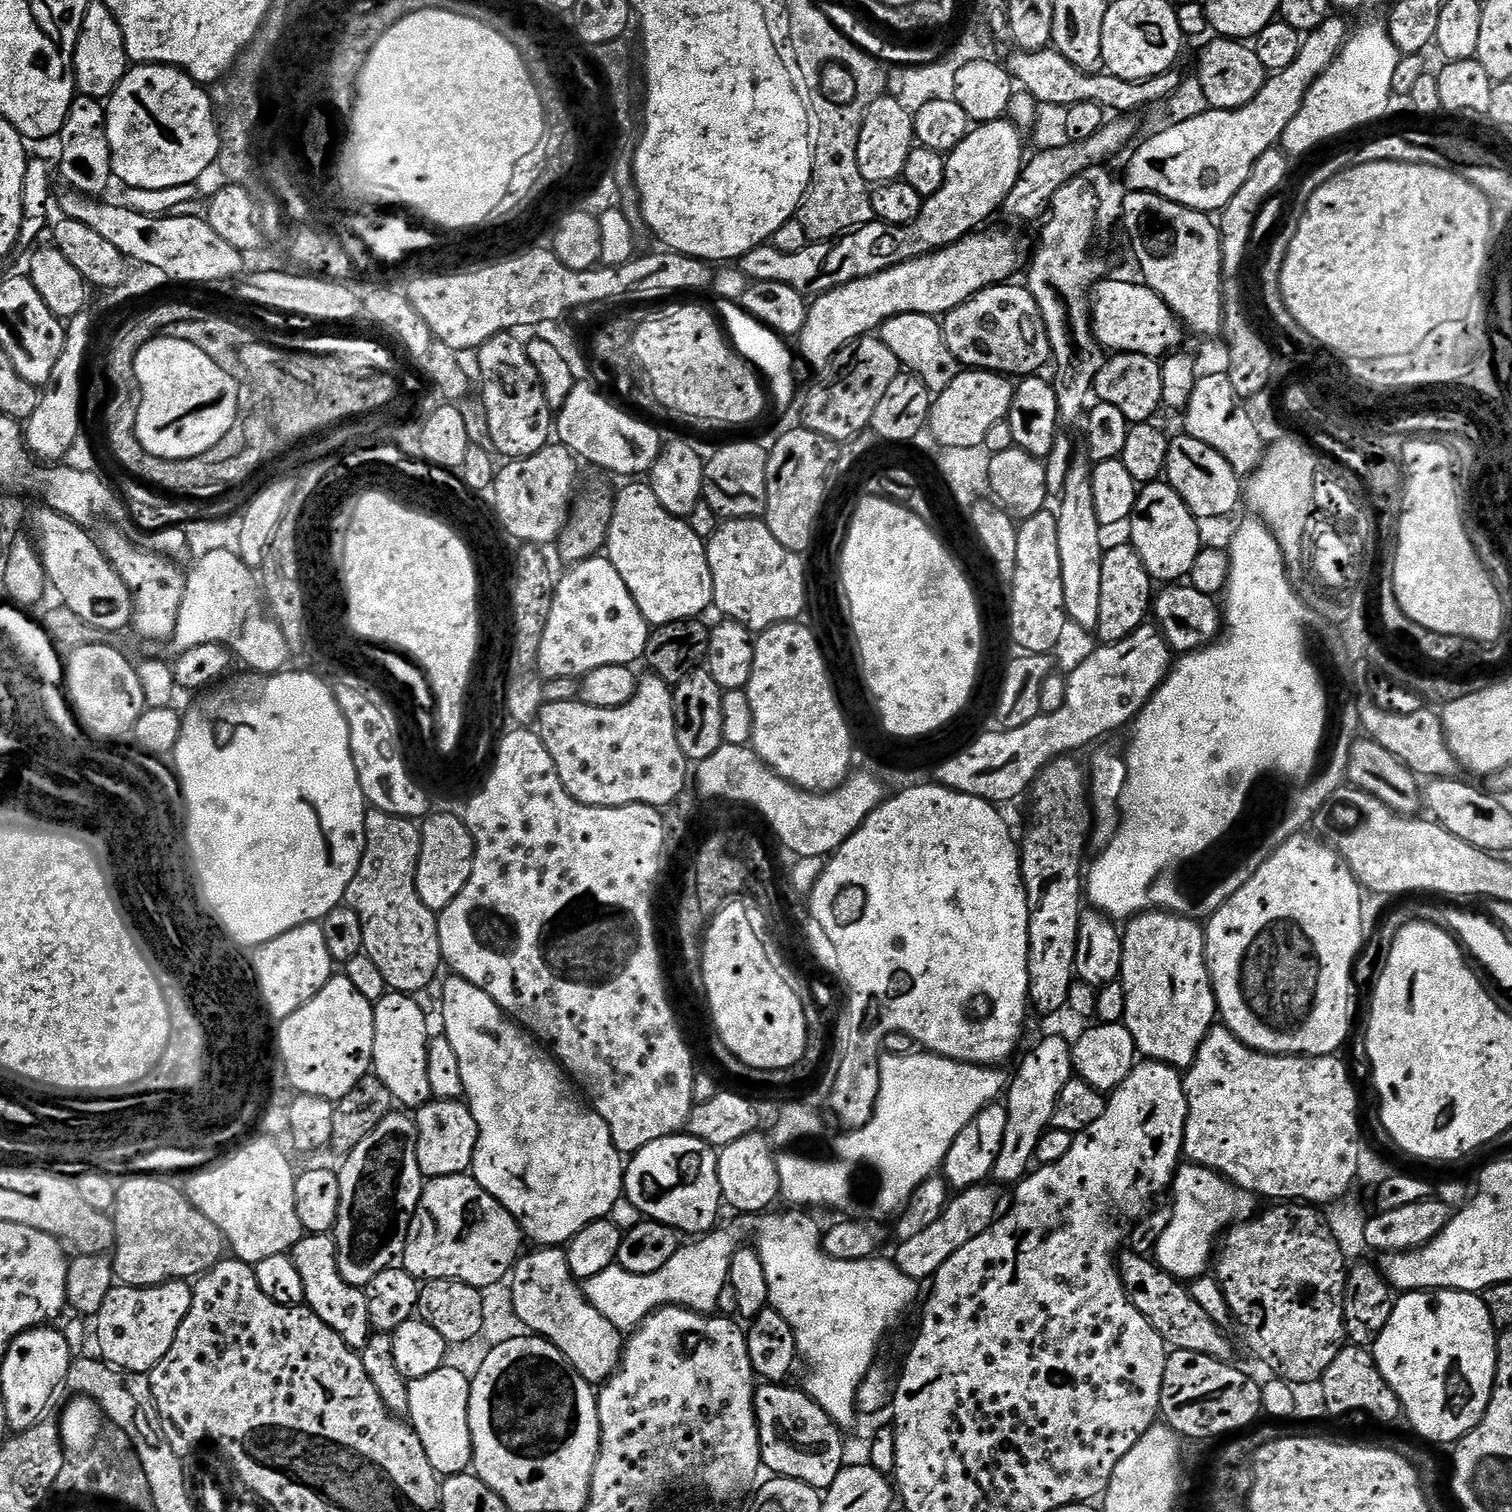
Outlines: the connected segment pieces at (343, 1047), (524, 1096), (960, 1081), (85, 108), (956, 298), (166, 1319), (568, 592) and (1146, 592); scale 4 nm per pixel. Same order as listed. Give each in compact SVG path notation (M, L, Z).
M343 974L333 975L331 980L306 1002L294 1014L279 1021L274 1032L274 1048L280 1051L280 1060L284 1063L284 1072L288 1075L288 1084L299 1094L312 1094L314 1098L326 1098L330 1101L341 1100L362 1082L364 1076L372 1072L372 1055L374 1054L374 1006L358 989L350 983L350 978Z
M452 974L445 979L445 990L440 1000L438 1016L439 1019L444 1019L442 1035L448 1039L450 1046L454 1046L454 1055L458 1057L458 1071L462 1074L462 1086L464 1087L463 1099L468 1109L474 1114L474 1122L478 1126L478 1142L474 1150L470 1175L482 1186L482 1190L489 1192L516 1219L521 1233L527 1239L529 1236L534 1242L533 1245L541 1248L567 1246L586 1226L611 1217L614 1202L618 1202L624 1196L625 1157L614 1146L614 1138L610 1138L608 1123L581 1099L577 1089L570 1083L569 1077L559 1063L525 1029L508 1017L496 1005L494 998L486 994L486 990L478 990L478 986L466 982L466 978L461 976Z
M887 1054L881 1055L878 1060L878 1091L875 1093L874 1096L874 1107L872 1108L872 1117L870 1118L870 1122L866 1122L866 1126L862 1126L861 1128L854 1128L851 1130L837 1130L835 1127L834 1129L831 1128L830 1125L827 1124L826 1121L823 1120L822 1117L819 1116L818 1113L815 1112L812 1108L807 1108L804 1104L788 1104L785 1106L784 1109L780 1112L780 1117L776 1120L776 1125L773 1126L772 1132L770 1131L770 1143L772 1146L773 1152L776 1154L776 1165L778 1166L778 1178L780 1179L780 1194L781 1197L786 1201L789 1200L789 1205L792 1206L800 1206L804 1204L809 1209L816 1208L819 1206L819 1204L825 1204L828 1208L833 1208L836 1212L841 1212L839 1215L844 1218L851 1218L853 1220L858 1220L861 1222L884 1222L887 1221L887 1216L895 1217L897 1213L903 1209L904 1205L907 1204L908 1199L913 1196L919 1190L924 1183L927 1182L927 1180L934 1175L937 1175L943 1169L944 1167L944 1159L946 1158L946 1154L950 1150L950 1146L954 1142L954 1138L958 1138L958 1134L962 1134L962 1130L966 1125L970 1123L974 1117L976 1117L977 1114L981 1112L983 1108L987 1106L987 1104L991 1104L993 1102L999 1101L1001 1097L1005 1095L1006 1092L1006 1076L1003 1076L1002 1073L1000 1073L1001 1069L996 1066L985 1066L982 1064L963 1064L961 1060L946 1060L942 1056L937 1056L935 1054L920 1054L924 1056L919 1056L919 1054L913 1054L911 1056L889 1056Z
M77 95L73 100L66 122L62 126L58 137L60 143L60 168L58 164L58 176L68 183L67 187L71 191L81 193L93 198L103 197L104 191L108 188L108 183L113 183L112 155L110 154L110 142L108 141L108 114L105 105L96 100L93 96Z
M977 230L963 236L957 244L951 244L913 260L907 260L873 276L858 278L854 282L846 282L846 286L838 286L834 290L815 297L811 301L808 317L798 337L800 352L804 355L805 362L810 367L816 368L815 370L822 370L851 340L875 333L885 320L907 312L942 318L950 310L962 306L962 302L974 298L974 294L978 294L995 284L1011 281L1013 279L1012 274L1020 268L1019 242L1008 232L984 231Z
M172 1280L168 1284L159 1284L153 1288L112 1288L110 1294L106 1294L106 1302L102 1302L102 1310L98 1310L94 1317L96 1344L100 1347L99 1355L104 1363L112 1365L113 1368L121 1368L124 1372L151 1372L154 1366L158 1366L158 1362L162 1362L162 1358L166 1358L166 1350L174 1346L178 1326L182 1326L192 1305L192 1289L193 1285L183 1280Z
M607 555L591 556L571 565L567 571L557 579L550 618L546 618L542 646L538 646L539 675L549 680L557 680L559 676L583 678L598 666L632 666L643 661L650 625L642 618L638 602L634 602L626 582L622 582L622 574L614 570Z
M1131 543L1116 544L1105 551L1102 558L1102 595L1098 626L1095 635L1100 636L1099 643L1117 644L1122 642L1134 630L1141 628L1149 619L1150 609L1154 604L1154 581L1146 570L1138 550Z

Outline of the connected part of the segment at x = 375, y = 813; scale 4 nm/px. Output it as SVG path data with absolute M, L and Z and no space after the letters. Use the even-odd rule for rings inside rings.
M372 808L364 817L364 857L354 874L354 882L344 895L344 904L353 908L362 918L363 955L368 956L382 970L389 989L393 992L420 994L430 982L441 975L442 957L438 938L438 916L418 898L416 889L416 867L422 854L421 825L415 820L398 818L382 810Z

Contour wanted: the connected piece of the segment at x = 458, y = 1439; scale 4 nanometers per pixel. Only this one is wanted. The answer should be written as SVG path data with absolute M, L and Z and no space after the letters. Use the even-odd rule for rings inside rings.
M445 1366L434 1370L434 1374L426 1374L426 1378L408 1381L408 1386L410 1404L406 1416L418 1434L422 1450L426 1450L426 1458L430 1458L430 1466L434 1466L436 1475L447 1478L469 1471L473 1467L472 1435L468 1421L472 1389L469 1373Z

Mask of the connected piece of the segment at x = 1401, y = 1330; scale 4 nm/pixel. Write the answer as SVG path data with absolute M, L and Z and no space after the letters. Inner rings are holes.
M1445 1288L1438 1292L1403 1293L1397 1299L1394 1310L1390 1314L1390 1322L1386 1322L1386 1330L1382 1330L1382 1334L1378 1334L1376 1343L1372 1345L1370 1351L1372 1357L1376 1359L1376 1365L1382 1374L1382 1378L1386 1378L1386 1382L1394 1390L1394 1394L1398 1394L1403 1415L1406 1417L1406 1420L1408 1416L1413 1430L1421 1436L1419 1439L1421 1441L1433 1440L1436 1444L1449 1444L1449 1446L1452 1446L1459 1442L1467 1432L1474 1430L1474 1426L1478 1426L1478 1422L1482 1422L1482 1418L1490 1406L1490 1398L1494 1390L1494 1382L1496 1381L1497 1343L1498 1330L1490 1318L1490 1310L1486 1310L1486 1302L1484 1301L1483 1295L1475 1292L1459 1292L1458 1290Z

